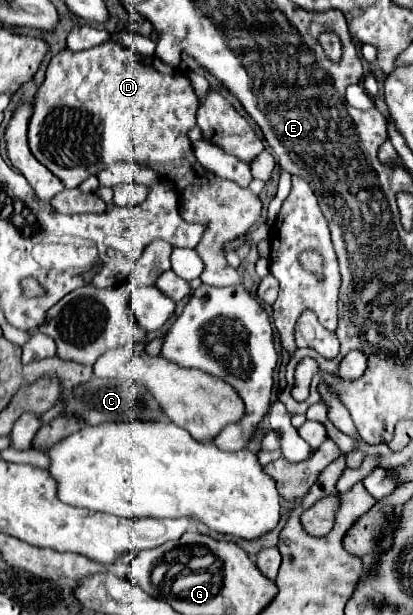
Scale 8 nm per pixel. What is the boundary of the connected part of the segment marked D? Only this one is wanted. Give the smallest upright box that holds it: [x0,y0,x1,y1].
[29,42,261,286]

